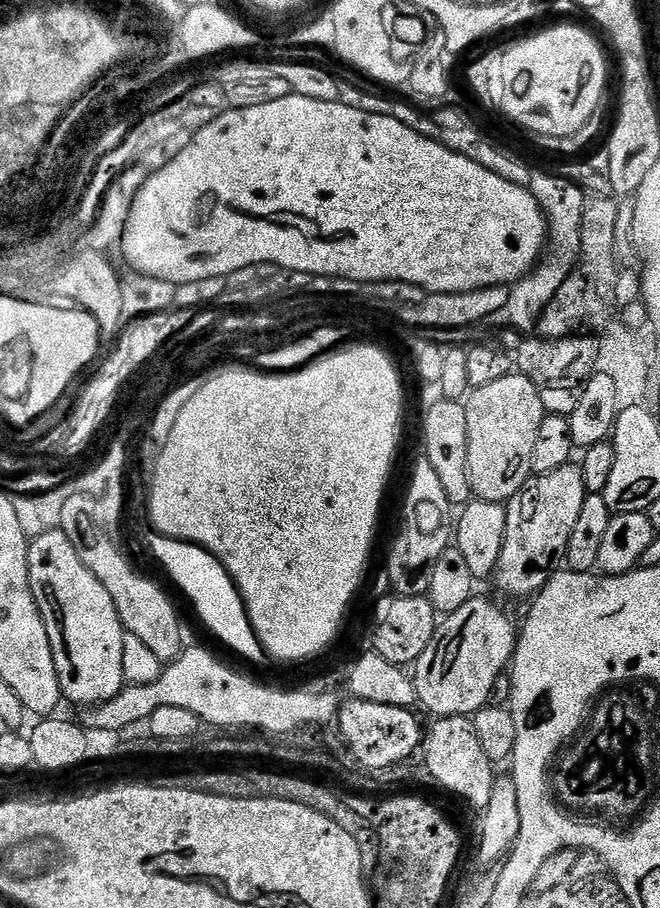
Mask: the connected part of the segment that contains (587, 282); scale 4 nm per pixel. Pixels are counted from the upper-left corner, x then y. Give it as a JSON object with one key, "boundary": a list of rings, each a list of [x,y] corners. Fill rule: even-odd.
{"boundary":[[[606,198],[587,199],[583,206],[580,224],[580,238],[577,254],[566,278],[548,306],[539,316],[535,333],[547,340],[568,339],[583,335],[594,324],[598,324],[609,304],[615,301],[620,270],[614,260],[614,236],[612,232],[619,223],[619,203]]]}

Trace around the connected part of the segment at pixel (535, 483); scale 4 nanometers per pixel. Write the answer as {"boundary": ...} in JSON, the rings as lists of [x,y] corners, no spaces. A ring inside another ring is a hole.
{"boundary":[[[569,462],[550,474],[533,475],[506,501],[504,509],[506,530],[502,538],[502,550],[498,554],[498,562],[494,573],[494,581],[496,580],[497,586],[506,595],[529,595],[528,597],[531,597],[544,587],[550,573],[557,567],[558,561],[563,557],[570,538],[570,530],[574,530],[574,522],[578,522],[578,514],[582,514],[585,495],[581,469],[575,463]]]}

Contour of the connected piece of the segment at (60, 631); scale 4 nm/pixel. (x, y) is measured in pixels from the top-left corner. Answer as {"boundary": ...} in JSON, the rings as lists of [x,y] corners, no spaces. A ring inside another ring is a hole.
{"boundary":[[[49,530],[41,536],[31,537],[28,585],[50,638],[61,697],[67,703],[69,700],[72,704],[95,706],[105,704],[123,692],[126,681],[120,651],[126,633],[114,606],[114,598],[110,598],[106,586],[86,570],[64,532]]]}

